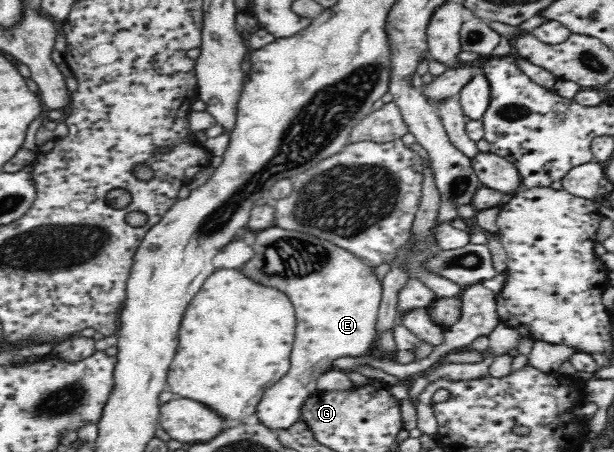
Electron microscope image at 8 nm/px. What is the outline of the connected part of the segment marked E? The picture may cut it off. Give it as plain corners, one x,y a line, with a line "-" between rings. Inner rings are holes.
257,230
251,251
253,257
241,267
241,274
251,277
257,285
275,287
287,295
296,311
290,368
265,391
256,411
265,426
272,430
287,429
299,421
301,405
307,396
316,392
318,375
331,369
333,361
369,355
378,349
377,317
382,285
367,263
341,247
307,233
-
267,249
271,249
271,261
265,261

